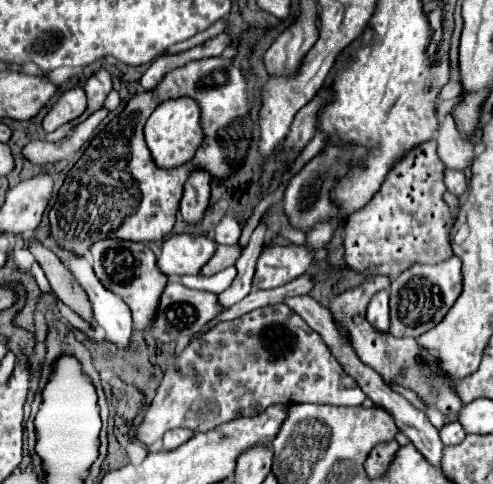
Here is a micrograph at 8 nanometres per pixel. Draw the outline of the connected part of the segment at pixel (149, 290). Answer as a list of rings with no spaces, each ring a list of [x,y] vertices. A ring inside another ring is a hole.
[[[121,238],[97,240],[89,248],[89,252],[93,256],[93,270],[97,278],[105,284],[105,288],[117,292],[129,304],[133,312],[133,320],[141,330],[149,328],[157,310],[157,300],[167,284],[167,276],[159,272],[159,268],[155,266],[155,254],[139,242],[129,242]]]

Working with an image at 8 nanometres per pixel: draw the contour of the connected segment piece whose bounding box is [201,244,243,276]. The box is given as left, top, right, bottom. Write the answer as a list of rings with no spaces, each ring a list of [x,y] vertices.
[[[233,244],[233,246],[217,246],[215,254],[211,256],[211,260],[201,268],[201,274],[203,276],[211,276],[227,266],[233,266],[237,262],[237,258],[241,256],[243,248],[239,244]]]

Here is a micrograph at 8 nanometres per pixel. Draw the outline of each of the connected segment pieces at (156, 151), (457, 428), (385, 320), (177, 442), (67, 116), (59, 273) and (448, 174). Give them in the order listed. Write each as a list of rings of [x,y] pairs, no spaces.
[[[175,98],[163,102],[145,124],[145,142],[151,150],[153,162],[161,170],[179,168],[189,162],[197,148],[203,144],[203,128],[201,128],[201,110],[193,98]]]
[[[453,420],[453,422],[449,422],[449,424],[445,424],[445,426],[441,428],[441,440],[443,440],[445,446],[461,444],[461,440],[463,440],[465,436],[467,436],[467,432],[463,430],[463,426],[461,426],[457,420]]]
[[[381,290],[367,306],[367,322],[377,332],[389,332],[389,292]]]
[[[181,428],[169,430],[169,432],[163,436],[163,448],[165,448],[165,450],[173,450],[173,448],[185,444],[191,436],[193,436],[193,432],[189,432],[189,430],[181,430]]]
[[[75,86],[67,92],[61,94],[61,98],[53,104],[53,108],[47,112],[47,116],[43,118],[43,128],[45,132],[53,132],[59,126],[79,118],[87,108],[87,96],[85,90]]]
[[[31,242],[29,250],[33,252],[35,260],[41,264],[41,268],[47,274],[47,280],[51,284],[51,290],[57,294],[57,298],[69,306],[79,318],[83,318],[85,322],[89,322],[91,326],[95,326],[93,320],[93,310],[89,304],[89,298],[85,296],[85,290],[73,280],[73,274],[65,268],[65,264],[61,264],[61,260],[57,260],[57,256],[53,252],[49,252],[43,244],[39,242]]]
[[[445,170],[445,184],[447,184],[447,190],[453,192],[455,196],[459,198],[467,198],[469,194],[469,184],[467,184],[467,176],[463,172],[457,172],[457,170]]]

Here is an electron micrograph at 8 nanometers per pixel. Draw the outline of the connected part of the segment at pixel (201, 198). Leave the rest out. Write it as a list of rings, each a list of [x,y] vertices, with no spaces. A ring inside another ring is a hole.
[[[195,172],[187,184],[185,184],[185,192],[181,198],[181,216],[185,222],[189,224],[199,224],[203,220],[203,214],[209,206],[209,182],[211,176],[207,172]]]

